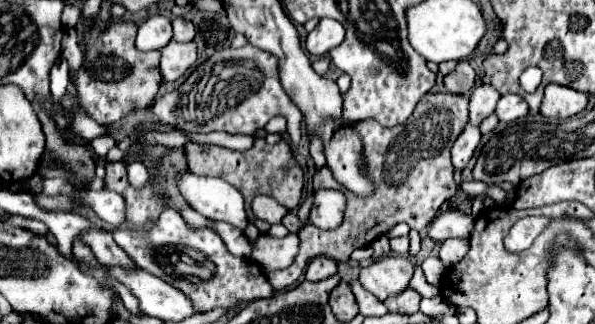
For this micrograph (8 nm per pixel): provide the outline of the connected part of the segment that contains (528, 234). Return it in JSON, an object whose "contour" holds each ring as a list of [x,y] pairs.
{"contour":[[[523,217],[519,219],[505,237],[505,249],[521,253],[533,245],[533,241],[543,233],[551,221],[547,217]]]}

